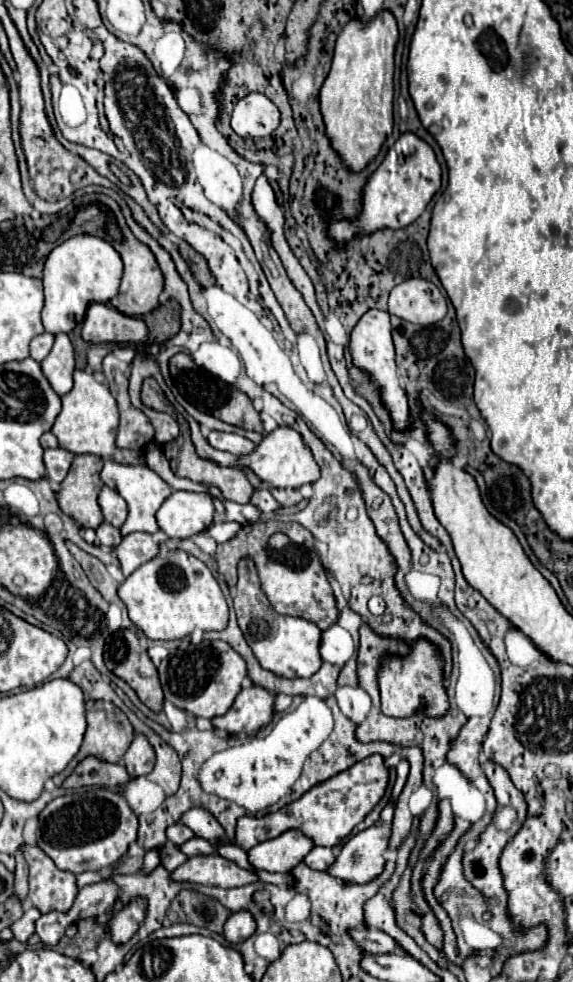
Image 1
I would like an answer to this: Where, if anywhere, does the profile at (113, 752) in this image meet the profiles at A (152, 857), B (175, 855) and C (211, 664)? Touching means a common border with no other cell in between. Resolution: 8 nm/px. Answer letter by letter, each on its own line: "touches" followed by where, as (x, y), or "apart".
A: apart
B: apart
C: apart

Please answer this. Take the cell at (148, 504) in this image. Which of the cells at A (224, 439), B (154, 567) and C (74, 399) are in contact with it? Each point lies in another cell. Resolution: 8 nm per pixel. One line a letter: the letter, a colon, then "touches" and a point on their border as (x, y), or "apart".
A: apart
B: apart
C: touches (123, 462)

